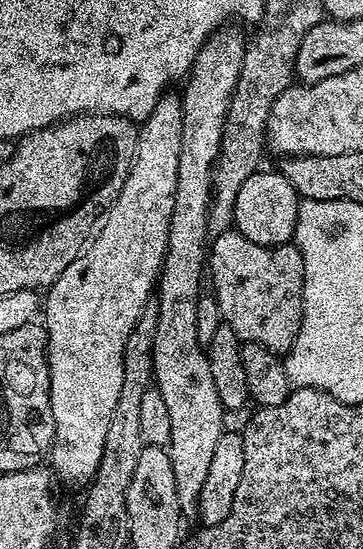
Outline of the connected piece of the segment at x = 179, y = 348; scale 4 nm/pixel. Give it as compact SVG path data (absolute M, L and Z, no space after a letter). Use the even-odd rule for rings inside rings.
M220 27L203 44L191 71L182 86L183 118L181 119L181 155L177 167L177 195L173 203L173 219L169 223L169 243L163 267L157 282L157 331L153 335L153 385L161 391L165 408L169 411L171 441L165 446L173 463L173 483L177 483L177 503L184 518L196 516L201 487L209 475L209 462L217 448L217 439L225 432L223 416L225 410L218 398L217 386L210 370L208 350L197 339L197 303L201 296L199 280L205 277L205 262L209 257L209 234L207 232L207 208L211 202L211 180L215 160L221 147L221 135L225 127L225 115L233 99L233 87L237 87L237 75L241 75L241 59L245 48L245 37L231 27Z

